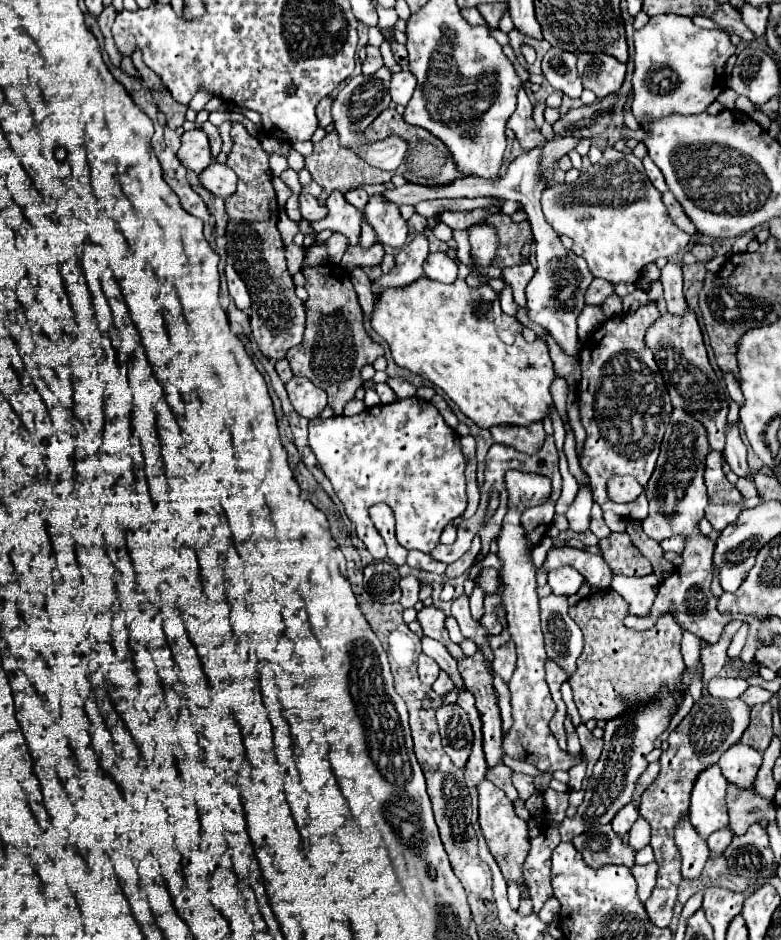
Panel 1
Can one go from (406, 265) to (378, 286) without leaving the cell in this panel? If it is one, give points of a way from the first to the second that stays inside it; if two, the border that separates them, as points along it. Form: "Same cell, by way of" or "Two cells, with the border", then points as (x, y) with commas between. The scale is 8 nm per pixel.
Same cell, by way of (396, 279)

